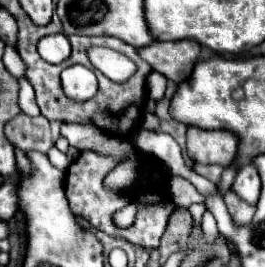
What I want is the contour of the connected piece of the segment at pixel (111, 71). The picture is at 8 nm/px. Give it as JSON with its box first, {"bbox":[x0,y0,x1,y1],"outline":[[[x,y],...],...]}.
{"bbox":[88,47,136,81],"outline":[[[96,47],[96,49],[98,51],[88,51],[88,57],[90,57],[92,65],[96,69],[100,69],[108,79],[126,81],[130,75],[134,75],[136,67],[126,55],[114,51],[114,49],[106,49],[106,47]]]}

